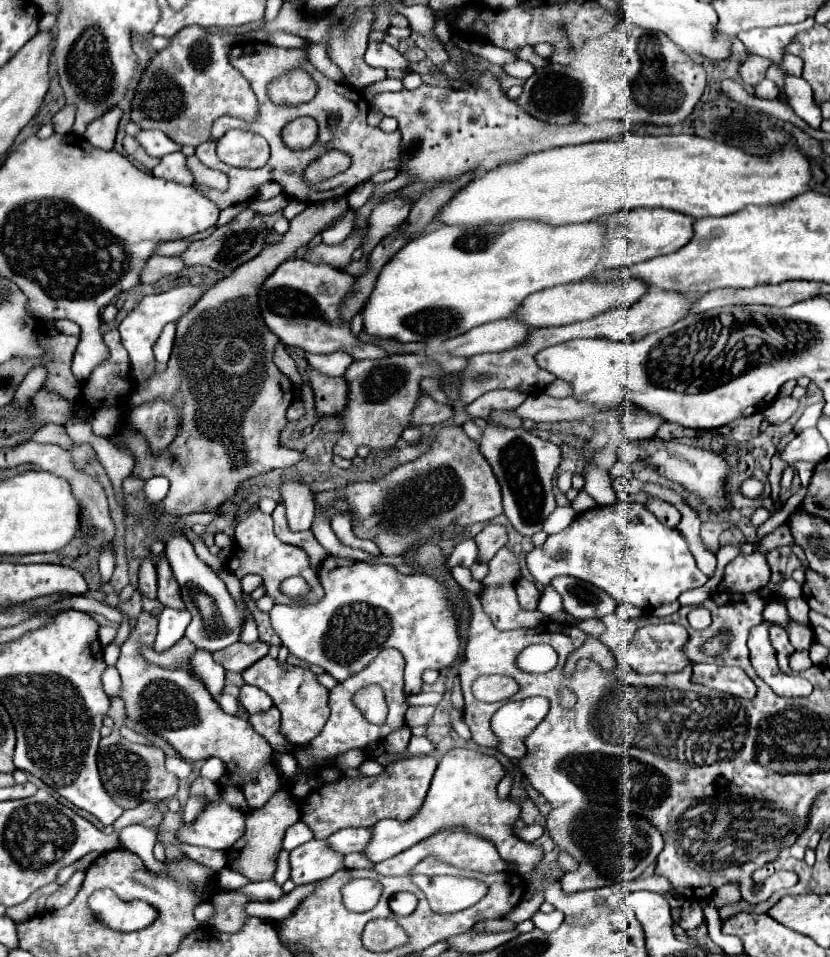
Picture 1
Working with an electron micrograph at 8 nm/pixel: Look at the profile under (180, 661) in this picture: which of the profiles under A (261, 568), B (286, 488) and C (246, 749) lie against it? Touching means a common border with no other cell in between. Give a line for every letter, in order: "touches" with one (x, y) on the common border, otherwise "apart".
A: apart
B: apart
C: touches (166, 668)

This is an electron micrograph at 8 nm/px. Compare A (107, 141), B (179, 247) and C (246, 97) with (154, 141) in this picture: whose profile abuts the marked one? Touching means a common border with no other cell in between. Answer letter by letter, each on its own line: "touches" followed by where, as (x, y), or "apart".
A: apart
B: apart
C: touches (165, 134)

